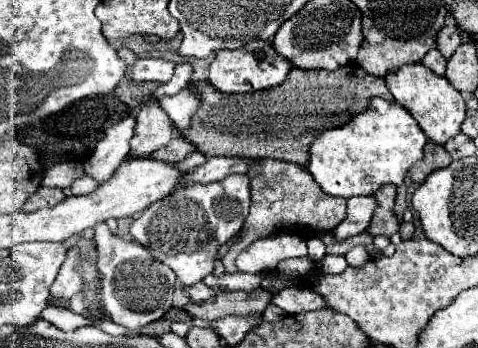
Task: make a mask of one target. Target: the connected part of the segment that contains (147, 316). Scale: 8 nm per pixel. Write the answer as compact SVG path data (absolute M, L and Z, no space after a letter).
M96 224L94 226L96 234L94 240L98 244L98 270L100 270L100 302L106 310L106 314L120 326L128 328L128 330L138 330L154 320L160 320L164 316L164 312L172 306L172 294L174 294L174 282L176 282L176 274L164 266L160 260L152 258L150 252L140 246L138 242L128 242L128 240L120 240L116 236L110 234L108 226Z

